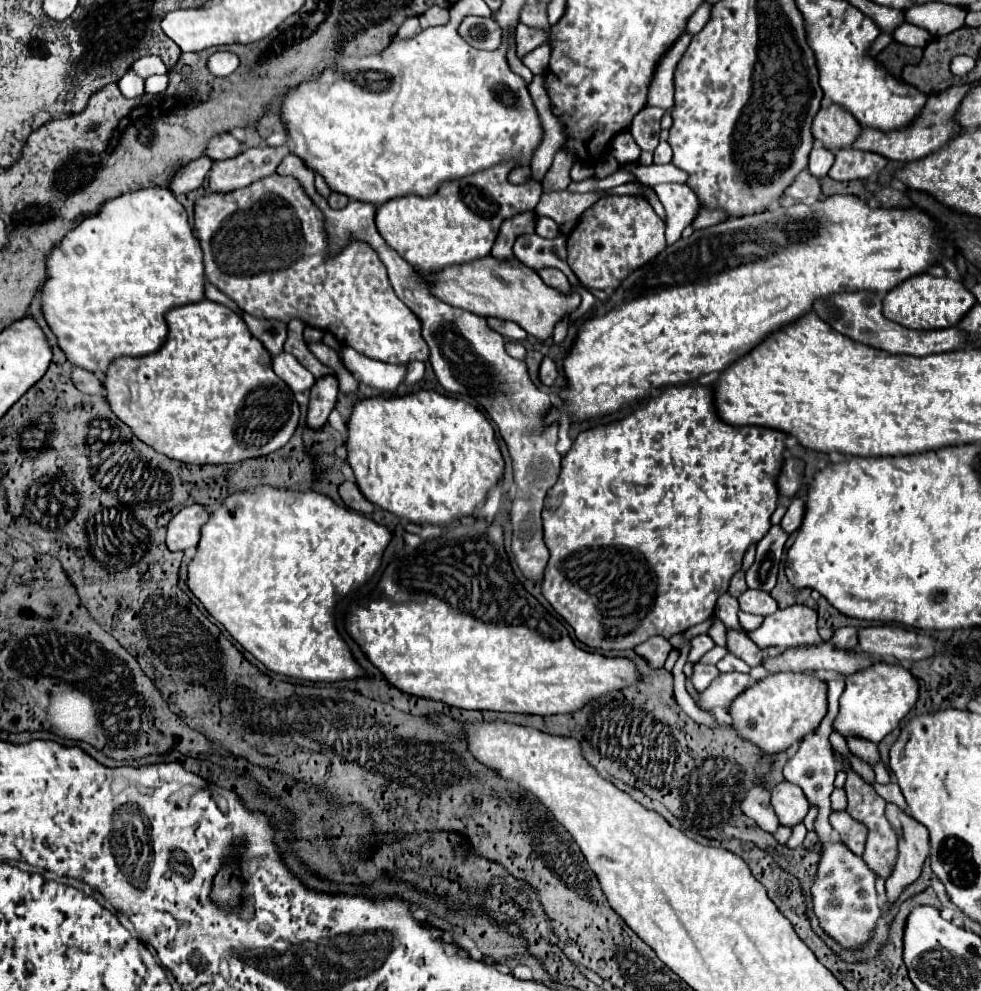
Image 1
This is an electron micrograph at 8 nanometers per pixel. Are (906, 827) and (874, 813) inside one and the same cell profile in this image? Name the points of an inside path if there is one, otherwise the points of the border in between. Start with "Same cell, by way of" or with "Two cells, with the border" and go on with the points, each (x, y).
Two cells, with the border (886, 803), (887, 819), (892, 823), (892, 826), (898, 833), (898, 857), (896, 866), (893, 867), (892, 875), (886, 880)

